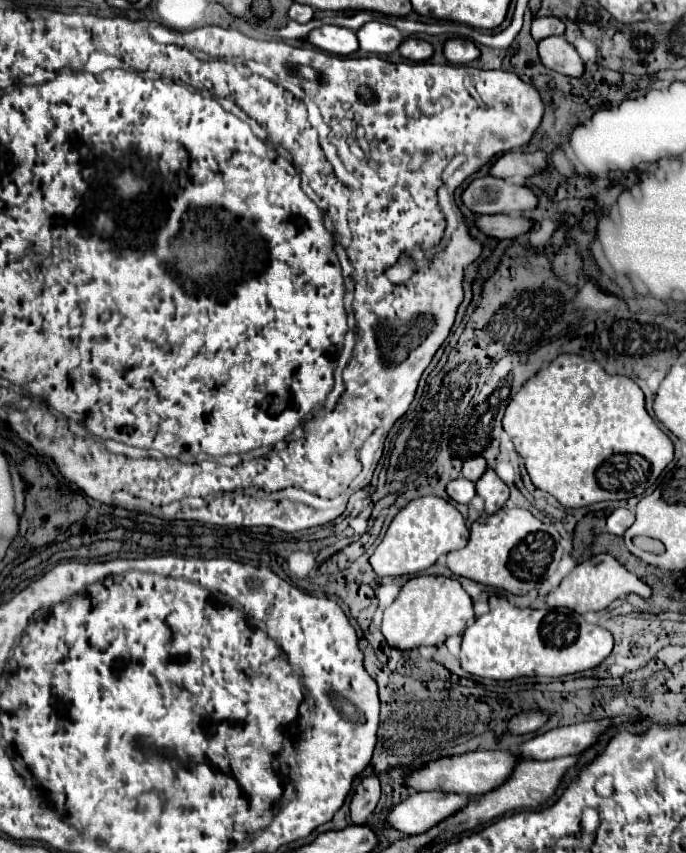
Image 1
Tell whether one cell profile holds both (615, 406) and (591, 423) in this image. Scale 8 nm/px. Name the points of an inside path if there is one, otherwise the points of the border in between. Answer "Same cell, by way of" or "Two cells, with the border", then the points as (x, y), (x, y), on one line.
Same cell, by way of (609, 413), (594, 404)

